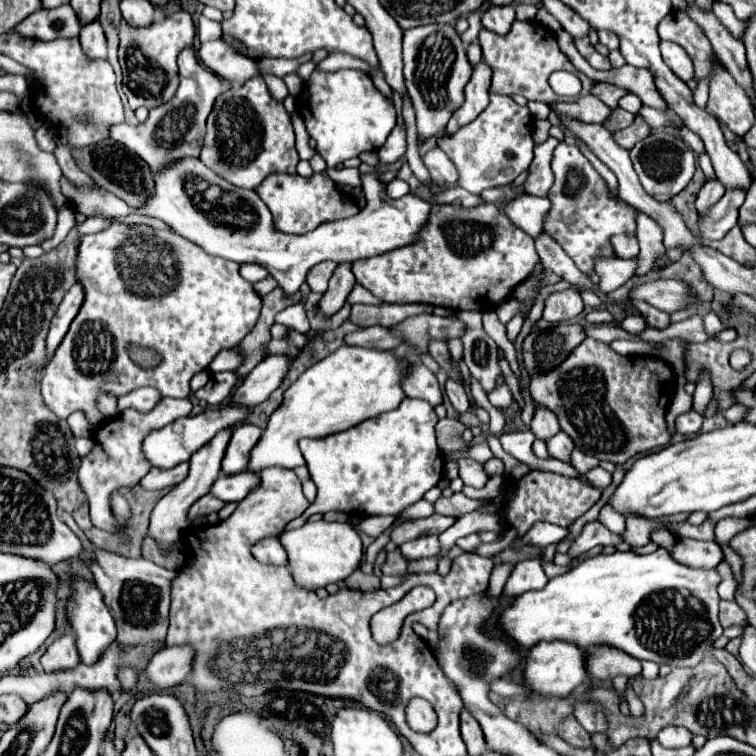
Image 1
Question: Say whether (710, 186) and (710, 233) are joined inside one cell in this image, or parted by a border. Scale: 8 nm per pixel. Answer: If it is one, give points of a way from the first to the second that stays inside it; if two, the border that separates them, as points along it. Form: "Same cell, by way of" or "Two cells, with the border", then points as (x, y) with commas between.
Two cells, with the border (698, 214), (705, 214), (711, 207), (713, 207), (713, 205), (716, 205), (723, 198), (723, 195), (725, 195), (726, 190)

